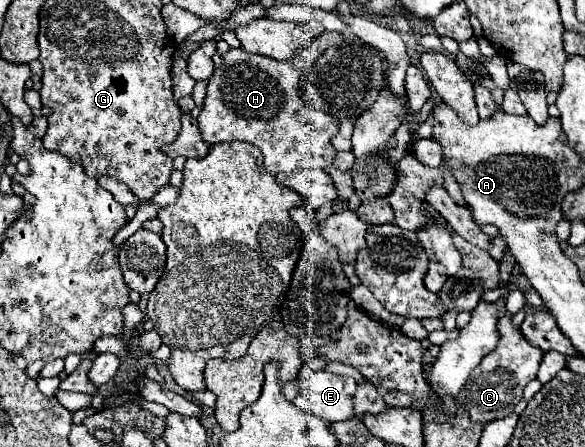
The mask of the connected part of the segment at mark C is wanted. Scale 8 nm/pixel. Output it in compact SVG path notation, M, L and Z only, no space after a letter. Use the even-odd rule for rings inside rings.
M509 315L499 319L497 333L497 347L481 359L481 363L471 371L471 377L461 389L461 393L455 397L457 403L469 413L469 419L481 425L513 413L513 407L521 401L525 385L535 379L539 363L543 359L543 353L537 351L537 347L533 347L531 343L525 343L521 331L511 325Z

